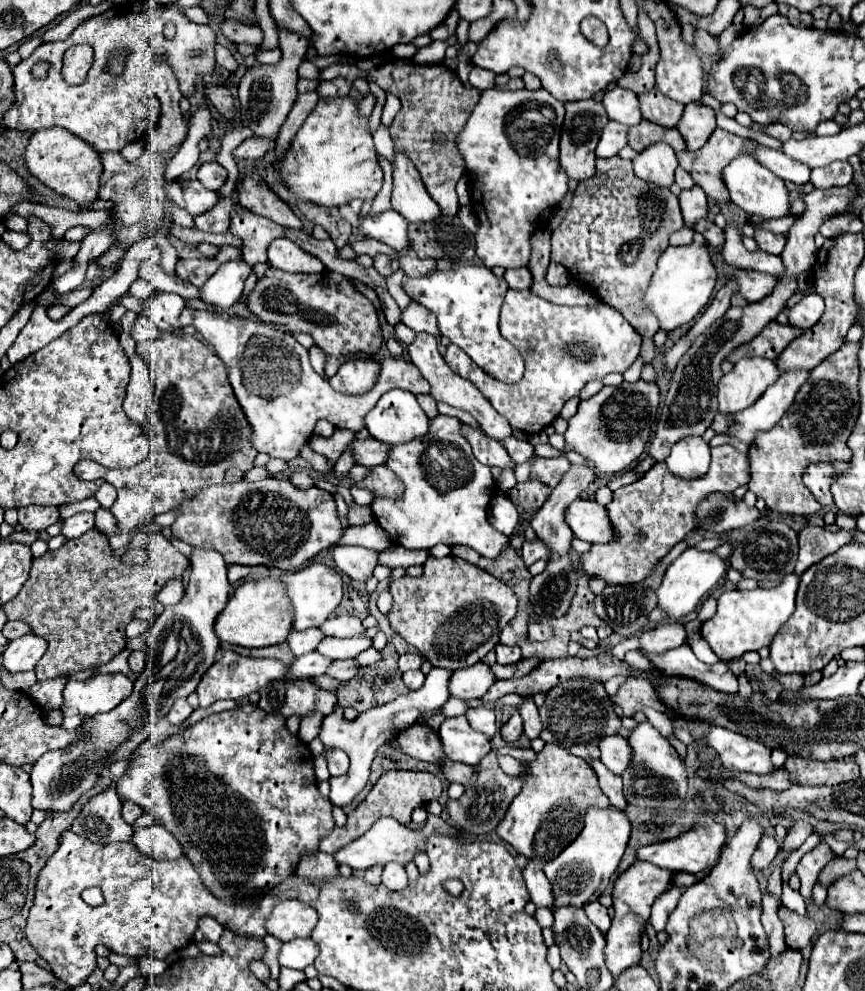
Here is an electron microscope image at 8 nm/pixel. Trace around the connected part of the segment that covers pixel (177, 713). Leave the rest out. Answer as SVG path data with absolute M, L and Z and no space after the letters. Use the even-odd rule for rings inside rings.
M177 699L177 703L173 703L167 719L169 719L171 725L181 725L191 713L193 713L193 709L191 709L191 705L187 703L187 699Z

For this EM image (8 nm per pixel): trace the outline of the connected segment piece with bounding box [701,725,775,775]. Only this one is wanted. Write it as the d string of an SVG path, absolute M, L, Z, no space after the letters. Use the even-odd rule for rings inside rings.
M713 725L709 733L703 735L701 743L719 753L719 761L725 771L755 775L769 775L775 771L771 763L771 749L741 733Z

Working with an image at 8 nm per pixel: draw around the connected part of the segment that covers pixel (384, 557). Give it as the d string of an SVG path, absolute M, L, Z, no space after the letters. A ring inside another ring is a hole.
M389 547L381 553L379 563L387 567L411 567L411 565L423 565L429 557L429 551L409 551L405 547Z

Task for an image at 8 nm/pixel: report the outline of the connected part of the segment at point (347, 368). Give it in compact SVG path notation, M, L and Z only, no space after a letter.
M355 359L341 365L337 375L329 379L331 387L339 393L349 395L363 395L365 391L373 389L379 379L379 361L375 359Z

